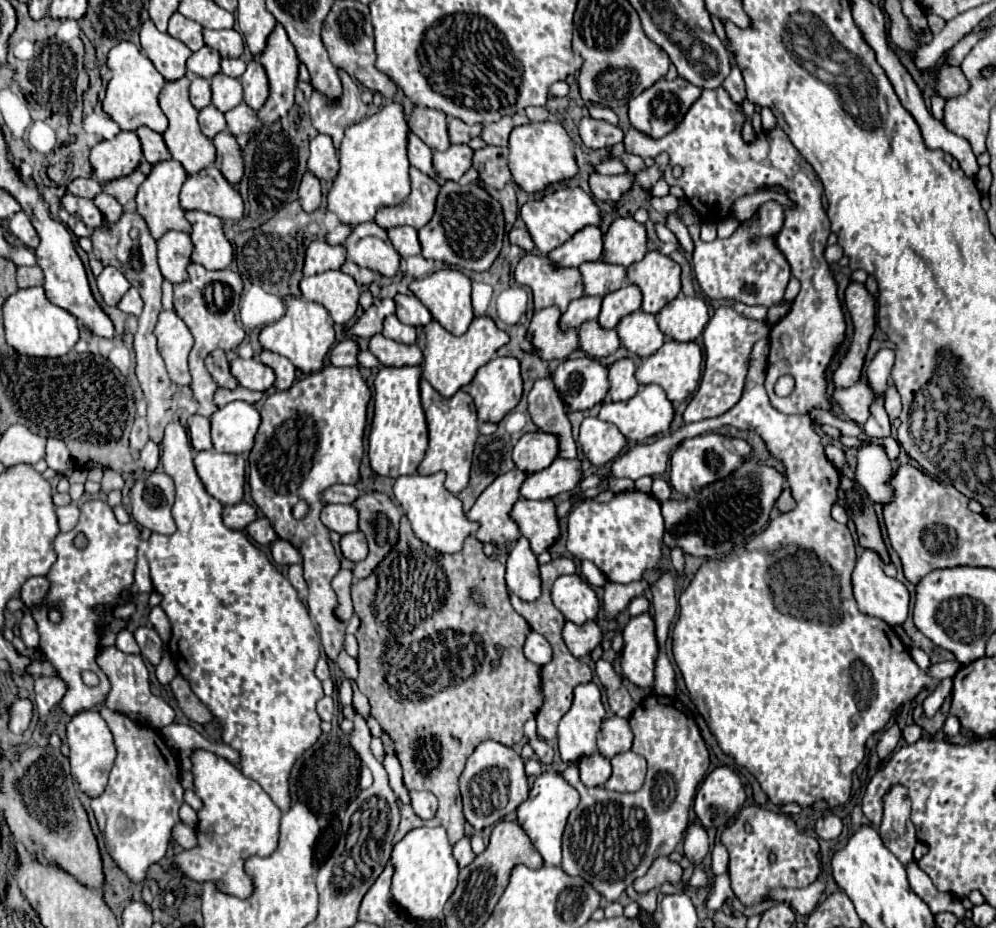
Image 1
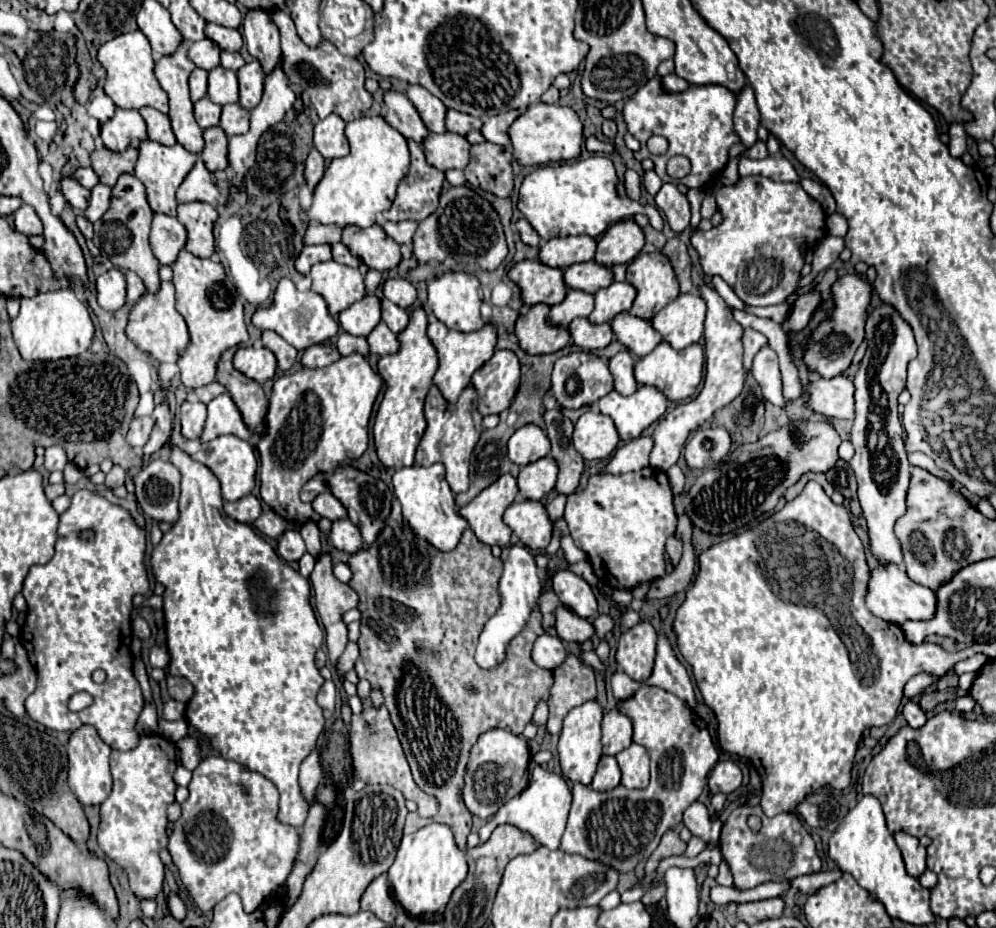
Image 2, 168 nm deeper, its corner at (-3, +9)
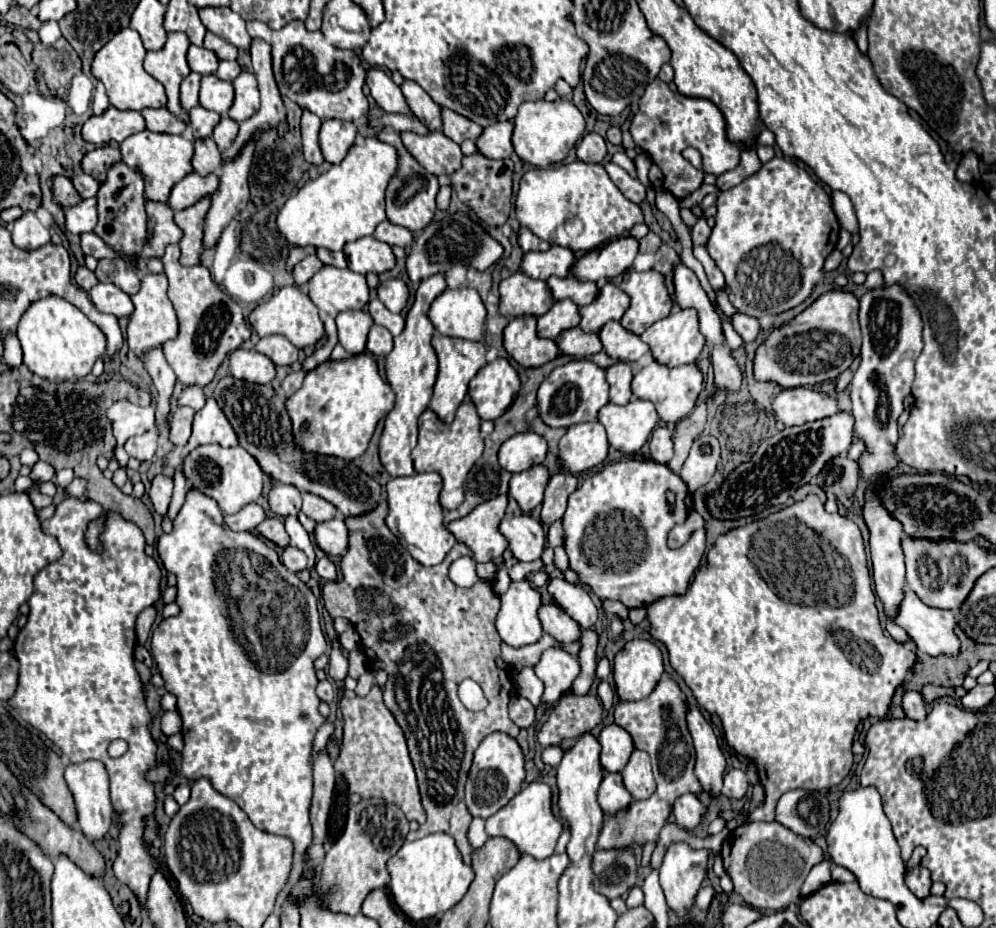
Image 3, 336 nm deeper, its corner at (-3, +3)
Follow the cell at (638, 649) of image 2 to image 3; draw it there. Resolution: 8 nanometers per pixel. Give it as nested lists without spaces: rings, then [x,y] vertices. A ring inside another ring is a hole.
[[[648,639],[628,641],[614,657],[614,683],[620,699],[648,697],[664,673],[662,653]]]

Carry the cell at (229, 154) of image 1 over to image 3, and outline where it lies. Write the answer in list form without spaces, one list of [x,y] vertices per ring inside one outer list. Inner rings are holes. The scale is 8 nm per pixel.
[[[212,137],[194,141],[194,171],[202,177],[216,173],[222,165],[222,153]]]

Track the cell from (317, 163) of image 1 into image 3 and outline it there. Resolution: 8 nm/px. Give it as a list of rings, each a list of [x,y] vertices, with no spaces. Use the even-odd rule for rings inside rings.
[[[326,119],[320,129],[320,149],[328,163],[340,163],[354,143],[356,125],[342,119]]]

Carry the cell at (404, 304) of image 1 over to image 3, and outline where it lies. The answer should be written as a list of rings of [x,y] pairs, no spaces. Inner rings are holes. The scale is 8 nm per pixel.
[[[386,277],[378,285],[378,299],[392,313],[402,313],[404,307],[408,305],[408,297],[410,297],[410,289],[402,279]]]

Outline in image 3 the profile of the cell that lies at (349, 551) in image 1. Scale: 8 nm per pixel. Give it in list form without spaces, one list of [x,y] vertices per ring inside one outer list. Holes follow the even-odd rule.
[[[338,515],[336,519],[318,523],[314,529],[314,539],[326,555],[340,557],[348,549],[348,527],[344,517]]]

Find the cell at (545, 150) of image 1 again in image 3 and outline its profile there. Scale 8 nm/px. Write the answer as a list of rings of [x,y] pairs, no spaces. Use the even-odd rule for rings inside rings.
[[[542,99],[520,105],[518,115],[514,119],[512,145],[522,161],[534,167],[548,167],[564,161],[570,149],[582,139],[582,135],[584,135],[584,117],[572,103],[564,99],[556,99],[554,103],[548,103]]]

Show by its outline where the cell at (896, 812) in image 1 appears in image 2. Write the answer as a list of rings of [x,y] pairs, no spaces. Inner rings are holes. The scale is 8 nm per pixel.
[[[894,833],[894,839],[902,851],[908,875],[918,879],[926,871],[926,849],[920,847],[916,837],[910,837],[906,833]]]

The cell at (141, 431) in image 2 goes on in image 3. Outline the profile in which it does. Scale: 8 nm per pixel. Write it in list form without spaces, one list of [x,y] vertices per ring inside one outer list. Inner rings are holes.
[[[146,431],[142,435],[130,437],[126,441],[124,449],[130,457],[136,457],[138,461],[150,461],[154,457],[154,451],[156,451],[156,439],[158,439],[156,431]]]

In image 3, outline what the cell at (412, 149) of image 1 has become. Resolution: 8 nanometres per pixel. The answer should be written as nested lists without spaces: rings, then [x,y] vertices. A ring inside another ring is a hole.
[[[370,69],[366,83],[370,87],[370,93],[380,109],[386,113],[398,113],[398,115],[412,115],[400,87],[390,79],[390,75],[382,69]]]

